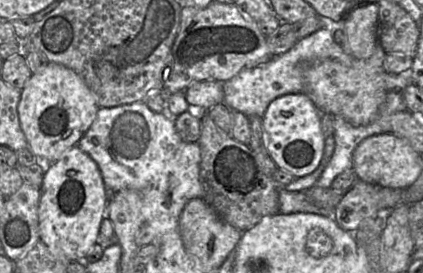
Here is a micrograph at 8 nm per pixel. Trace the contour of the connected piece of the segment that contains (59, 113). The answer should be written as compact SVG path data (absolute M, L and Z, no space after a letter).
M49 62L25 83L17 111L28 149L36 158L46 158L53 163L78 144L95 121L99 108L95 96L77 73Z

